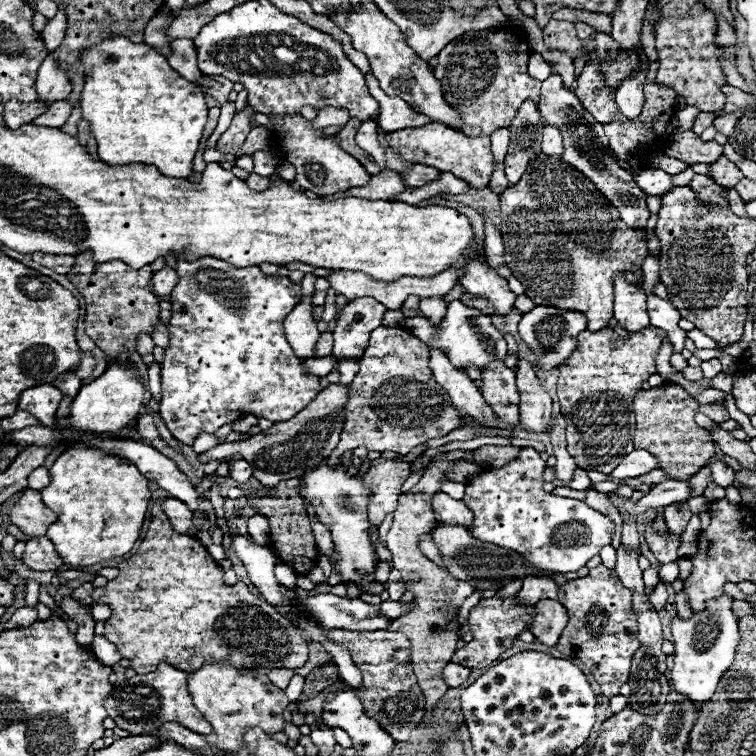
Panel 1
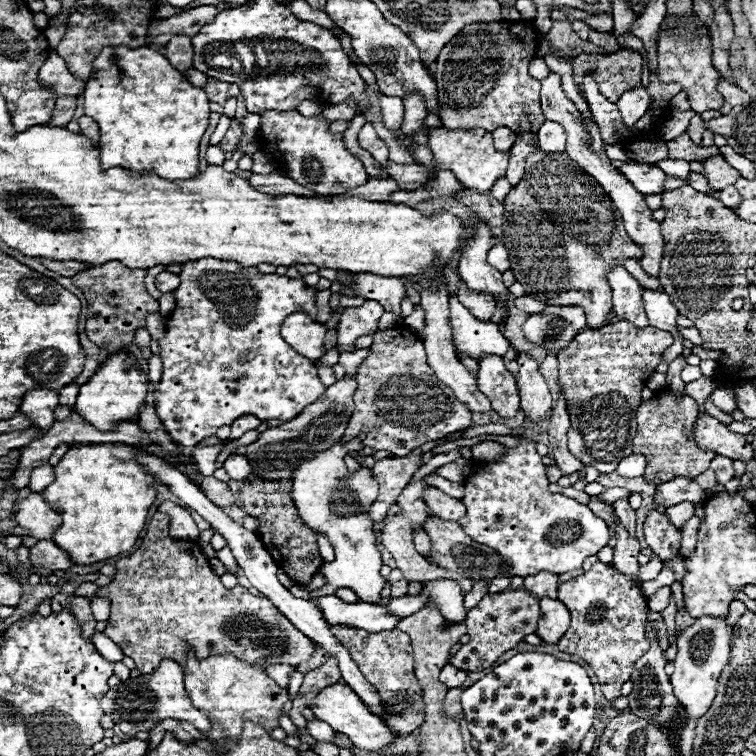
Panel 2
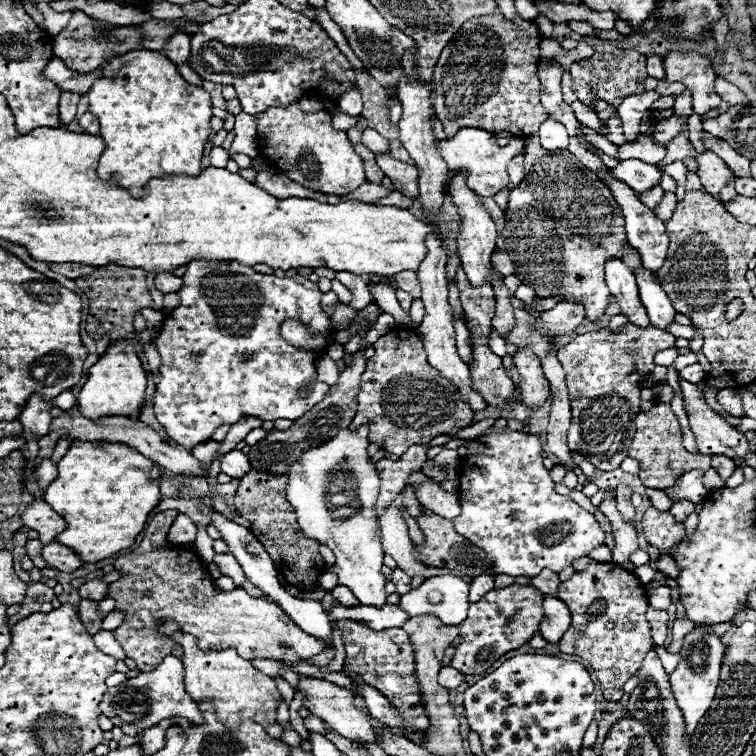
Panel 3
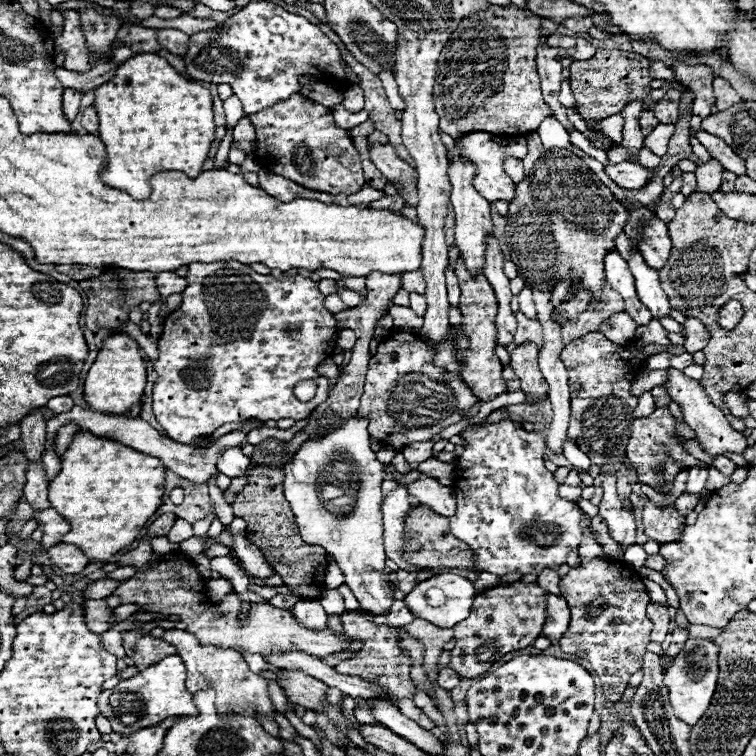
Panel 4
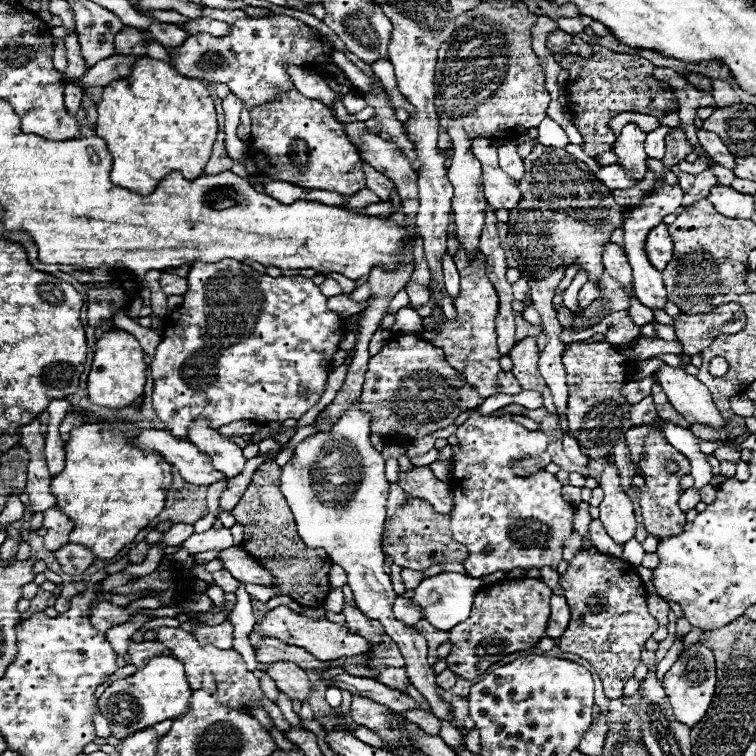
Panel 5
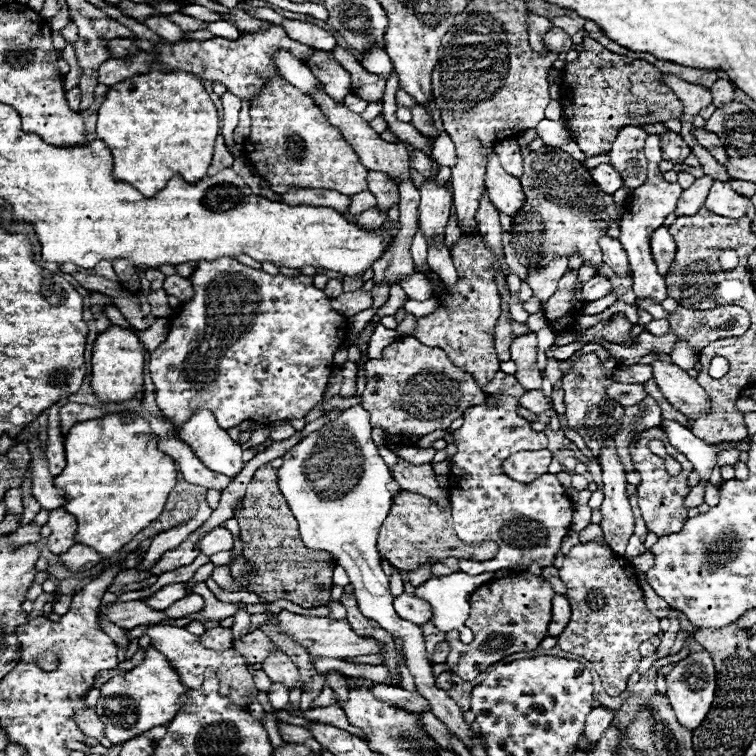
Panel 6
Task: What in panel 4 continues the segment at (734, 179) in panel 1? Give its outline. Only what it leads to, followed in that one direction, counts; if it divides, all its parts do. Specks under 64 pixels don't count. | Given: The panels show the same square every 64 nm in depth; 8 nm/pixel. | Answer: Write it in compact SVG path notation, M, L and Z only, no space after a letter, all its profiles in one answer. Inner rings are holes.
M708 160L704 164L698 164L696 168L696 178L698 178L698 188L696 192L718 192L720 190L720 184L722 184L722 172L724 172L724 166L716 160Z

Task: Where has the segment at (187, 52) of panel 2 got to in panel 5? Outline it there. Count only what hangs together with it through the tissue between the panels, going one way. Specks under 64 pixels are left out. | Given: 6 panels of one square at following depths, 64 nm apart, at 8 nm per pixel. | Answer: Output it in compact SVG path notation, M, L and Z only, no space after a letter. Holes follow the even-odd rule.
M154 22L150 26L150 32L152 38L160 42L164 48L178 48L188 38L188 34L176 24L164 24L164 22Z

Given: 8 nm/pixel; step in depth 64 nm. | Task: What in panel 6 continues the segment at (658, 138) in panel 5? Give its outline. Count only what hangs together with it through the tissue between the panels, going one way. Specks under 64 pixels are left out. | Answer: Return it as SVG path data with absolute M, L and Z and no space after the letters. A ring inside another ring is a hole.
M648 134L644 152L648 158L648 180L646 180L646 184L642 184L640 188L634 190L634 200L626 206L626 210L620 218L620 238L618 240L622 242L624 250L628 252L636 298L650 298L654 302L664 302L668 298L666 284L664 284L664 276L658 274L652 254L650 254L650 234L658 226L662 226L662 222L668 214L672 214L676 210L682 186L666 182L664 176L658 172L658 162L662 160L662 148L660 148L660 138L656 134Z

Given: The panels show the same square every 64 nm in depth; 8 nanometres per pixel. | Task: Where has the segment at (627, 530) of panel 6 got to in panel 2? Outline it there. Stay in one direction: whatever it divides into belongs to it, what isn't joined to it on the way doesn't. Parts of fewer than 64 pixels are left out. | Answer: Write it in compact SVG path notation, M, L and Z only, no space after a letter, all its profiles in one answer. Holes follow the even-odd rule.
M618 524L616 532L618 532L618 542L614 546L614 566L618 572L622 572L630 580L634 580L636 586L642 586L642 582L638 582L640 564L636 560L636 556L640 554L640 544L636 538L628 536L628 532L624 530L622 524Z

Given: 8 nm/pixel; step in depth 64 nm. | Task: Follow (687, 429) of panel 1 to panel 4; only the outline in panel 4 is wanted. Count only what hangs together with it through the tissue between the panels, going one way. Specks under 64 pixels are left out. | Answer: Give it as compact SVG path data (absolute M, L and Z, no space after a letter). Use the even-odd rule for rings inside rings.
M656 408L650 416L646 418L638 418L634 420L632 424L632 436L628 440L628 448L626 448L626 456L630 458L636 474L638 474L638 480L642 484L648 484L652 488L662 488L666 482L662 480L662 462L666 458L672 458L676 460L678 464L682 464L684 468L692 468L692 466L706 466L704 462L692 458L682 446L680 446L680 440L674 438L674 432L676 430L676 420L674 416L668 412L668 408Z

